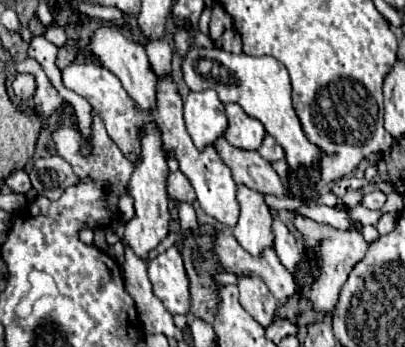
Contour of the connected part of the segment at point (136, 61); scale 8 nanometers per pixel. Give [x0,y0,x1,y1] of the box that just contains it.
[85,23,155,109]

